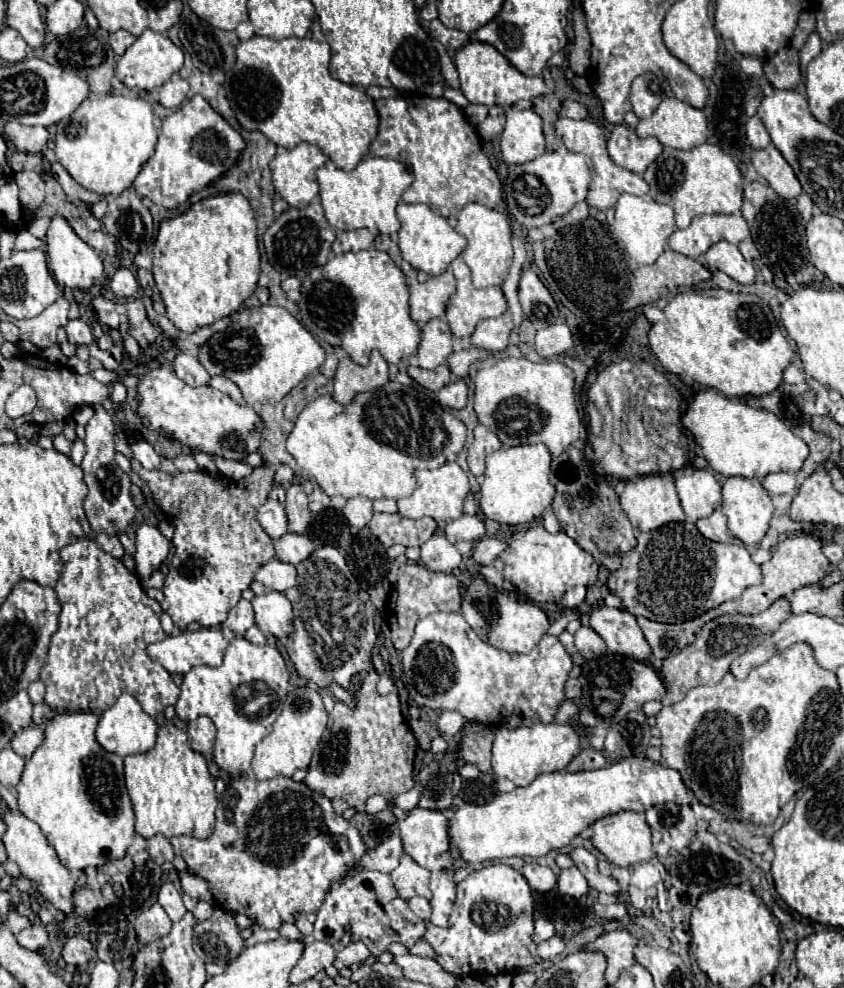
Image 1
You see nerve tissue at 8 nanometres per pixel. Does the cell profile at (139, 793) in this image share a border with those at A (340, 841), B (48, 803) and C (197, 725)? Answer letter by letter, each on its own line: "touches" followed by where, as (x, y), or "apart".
A: touches (215, 819)
B: touches (129, 796)
C: touches (191, 747)

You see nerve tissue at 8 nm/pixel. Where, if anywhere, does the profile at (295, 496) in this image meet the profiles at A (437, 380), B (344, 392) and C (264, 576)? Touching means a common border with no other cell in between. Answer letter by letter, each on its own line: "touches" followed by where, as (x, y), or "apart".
A: apart
B: apart
C: apart

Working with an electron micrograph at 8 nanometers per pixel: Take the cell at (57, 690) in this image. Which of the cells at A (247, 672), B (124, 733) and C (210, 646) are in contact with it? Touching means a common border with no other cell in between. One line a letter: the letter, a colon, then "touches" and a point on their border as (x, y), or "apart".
A: touches (178, 695)
B: touches (136, 699)
C: touches (155, 661)

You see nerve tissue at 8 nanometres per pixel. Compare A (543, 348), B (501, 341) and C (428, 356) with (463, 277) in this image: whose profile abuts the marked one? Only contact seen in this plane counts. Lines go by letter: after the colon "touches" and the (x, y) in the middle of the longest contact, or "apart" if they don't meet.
A: apart
B: touches (485, 319)
C: touches (448, 326)

